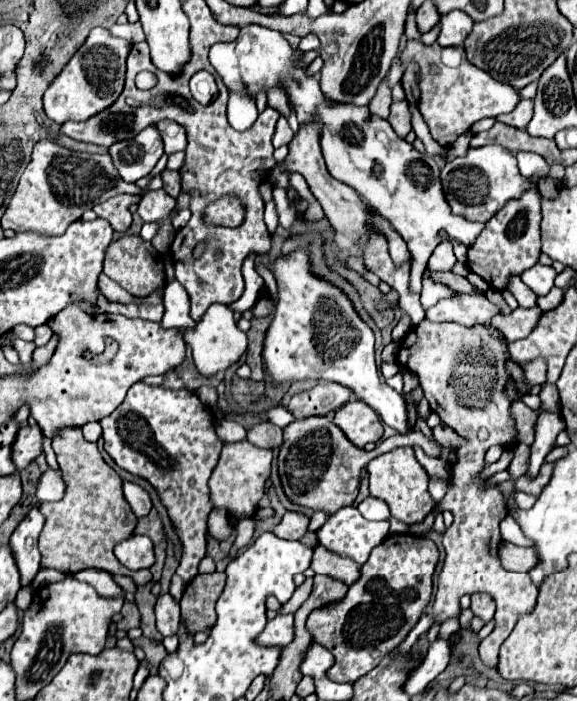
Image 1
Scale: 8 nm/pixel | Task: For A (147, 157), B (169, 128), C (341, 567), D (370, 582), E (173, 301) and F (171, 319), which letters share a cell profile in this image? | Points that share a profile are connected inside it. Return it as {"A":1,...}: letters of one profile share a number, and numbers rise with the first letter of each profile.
{"A":1,"B":2,"C":3,"D":4,"E":5,"F":5}

